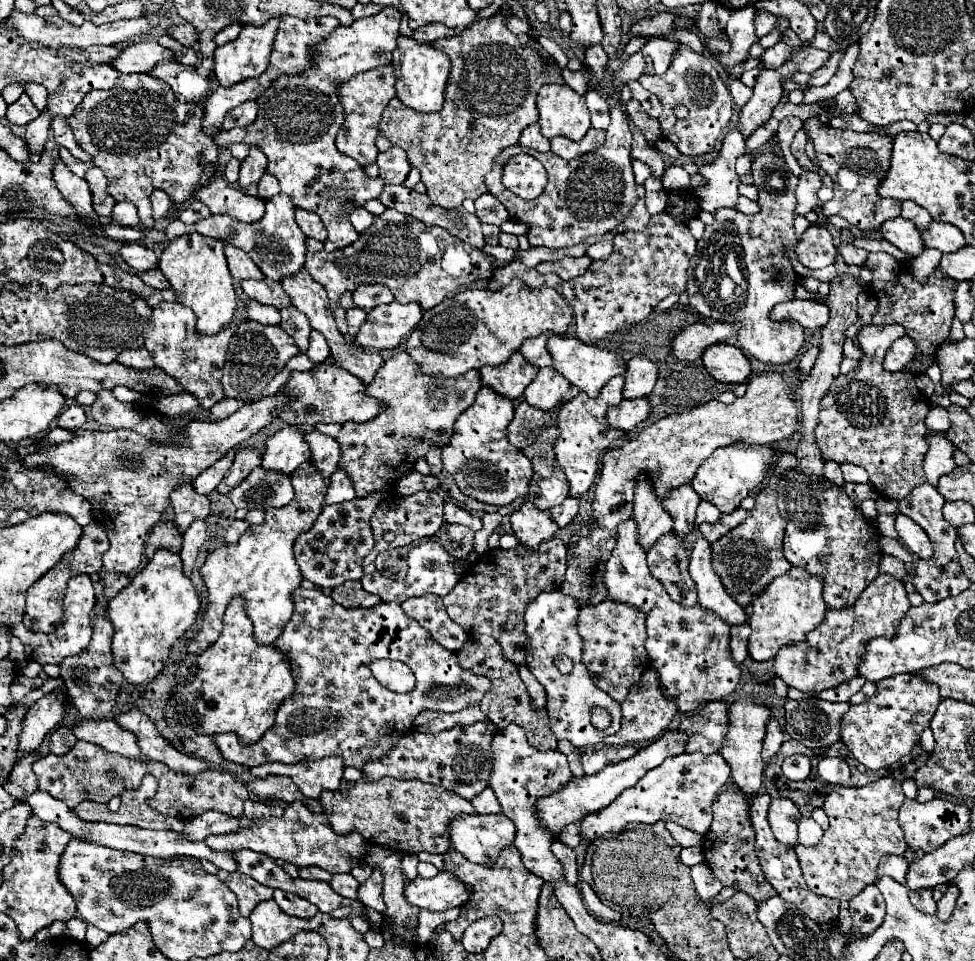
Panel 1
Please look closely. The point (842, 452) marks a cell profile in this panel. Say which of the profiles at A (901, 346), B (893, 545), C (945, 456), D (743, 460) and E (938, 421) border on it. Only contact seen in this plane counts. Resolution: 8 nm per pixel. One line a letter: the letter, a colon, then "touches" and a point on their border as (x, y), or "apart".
A: touches (889, 370)
B: apart
C: touches (925, 455)
D: apart
E: touches (925, 419)

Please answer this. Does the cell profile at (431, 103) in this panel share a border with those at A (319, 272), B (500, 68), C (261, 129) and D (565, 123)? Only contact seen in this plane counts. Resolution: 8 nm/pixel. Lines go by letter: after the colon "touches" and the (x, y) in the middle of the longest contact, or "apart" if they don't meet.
A: apart
B: touches (445, 87)
C: touches (395, 49)
D: apart

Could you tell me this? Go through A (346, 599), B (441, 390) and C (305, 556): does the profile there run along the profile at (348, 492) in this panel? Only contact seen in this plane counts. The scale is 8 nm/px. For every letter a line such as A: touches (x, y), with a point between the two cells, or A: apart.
A: apart
B: touches (351, 480)
C: touches (340, 502)

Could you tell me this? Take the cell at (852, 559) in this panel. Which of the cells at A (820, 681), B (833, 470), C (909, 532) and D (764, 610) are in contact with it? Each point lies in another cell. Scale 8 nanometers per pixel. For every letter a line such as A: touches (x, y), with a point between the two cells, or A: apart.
A: touches (857, 597)
B: touches (834, 482)
C: apart
D: touches (817, 576)

